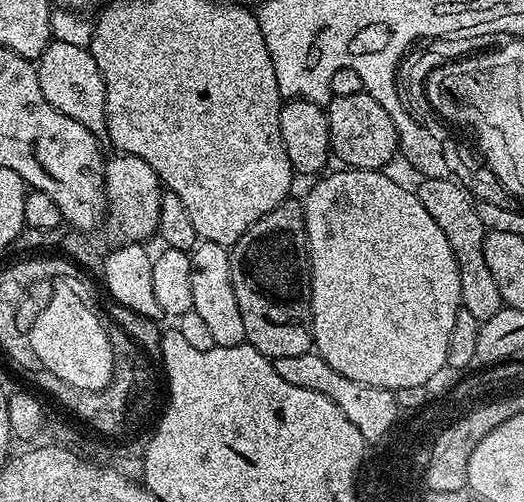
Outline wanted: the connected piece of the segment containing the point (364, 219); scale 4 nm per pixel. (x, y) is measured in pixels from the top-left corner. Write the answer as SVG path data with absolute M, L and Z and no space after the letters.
M337 168L334 174L326 173L324 176L318 177L317 182L309 190L309 195L303 198L305 208L305 227L307 228L307 240L309 241L309 279L311 284L317 282L317 312L313 315L313 345L316 353L323 356L323 360L327 360L327 364L331 364L331 368L335 368L335 372L339 372L343 376L351 376L351 380L359 380L363 384L371 384L378 386L384 390L396 391L401 388L411 388L412 385L426 384L431 376L434 375L439 368L445 366L447 360L447 344L451 344L451 328L455 324L455 316L460 310L461 293L459 292L459 268L455 264L455 252L451 252L451 244L447 244L447 236L443 236L443 231L439 229L439 224L435 224L435 220L431 218L430 213L423 208L423 204L417 199L416 193L412 189L400 186L393 178L388 178L388 173L380 170L354 170L352 168Z

